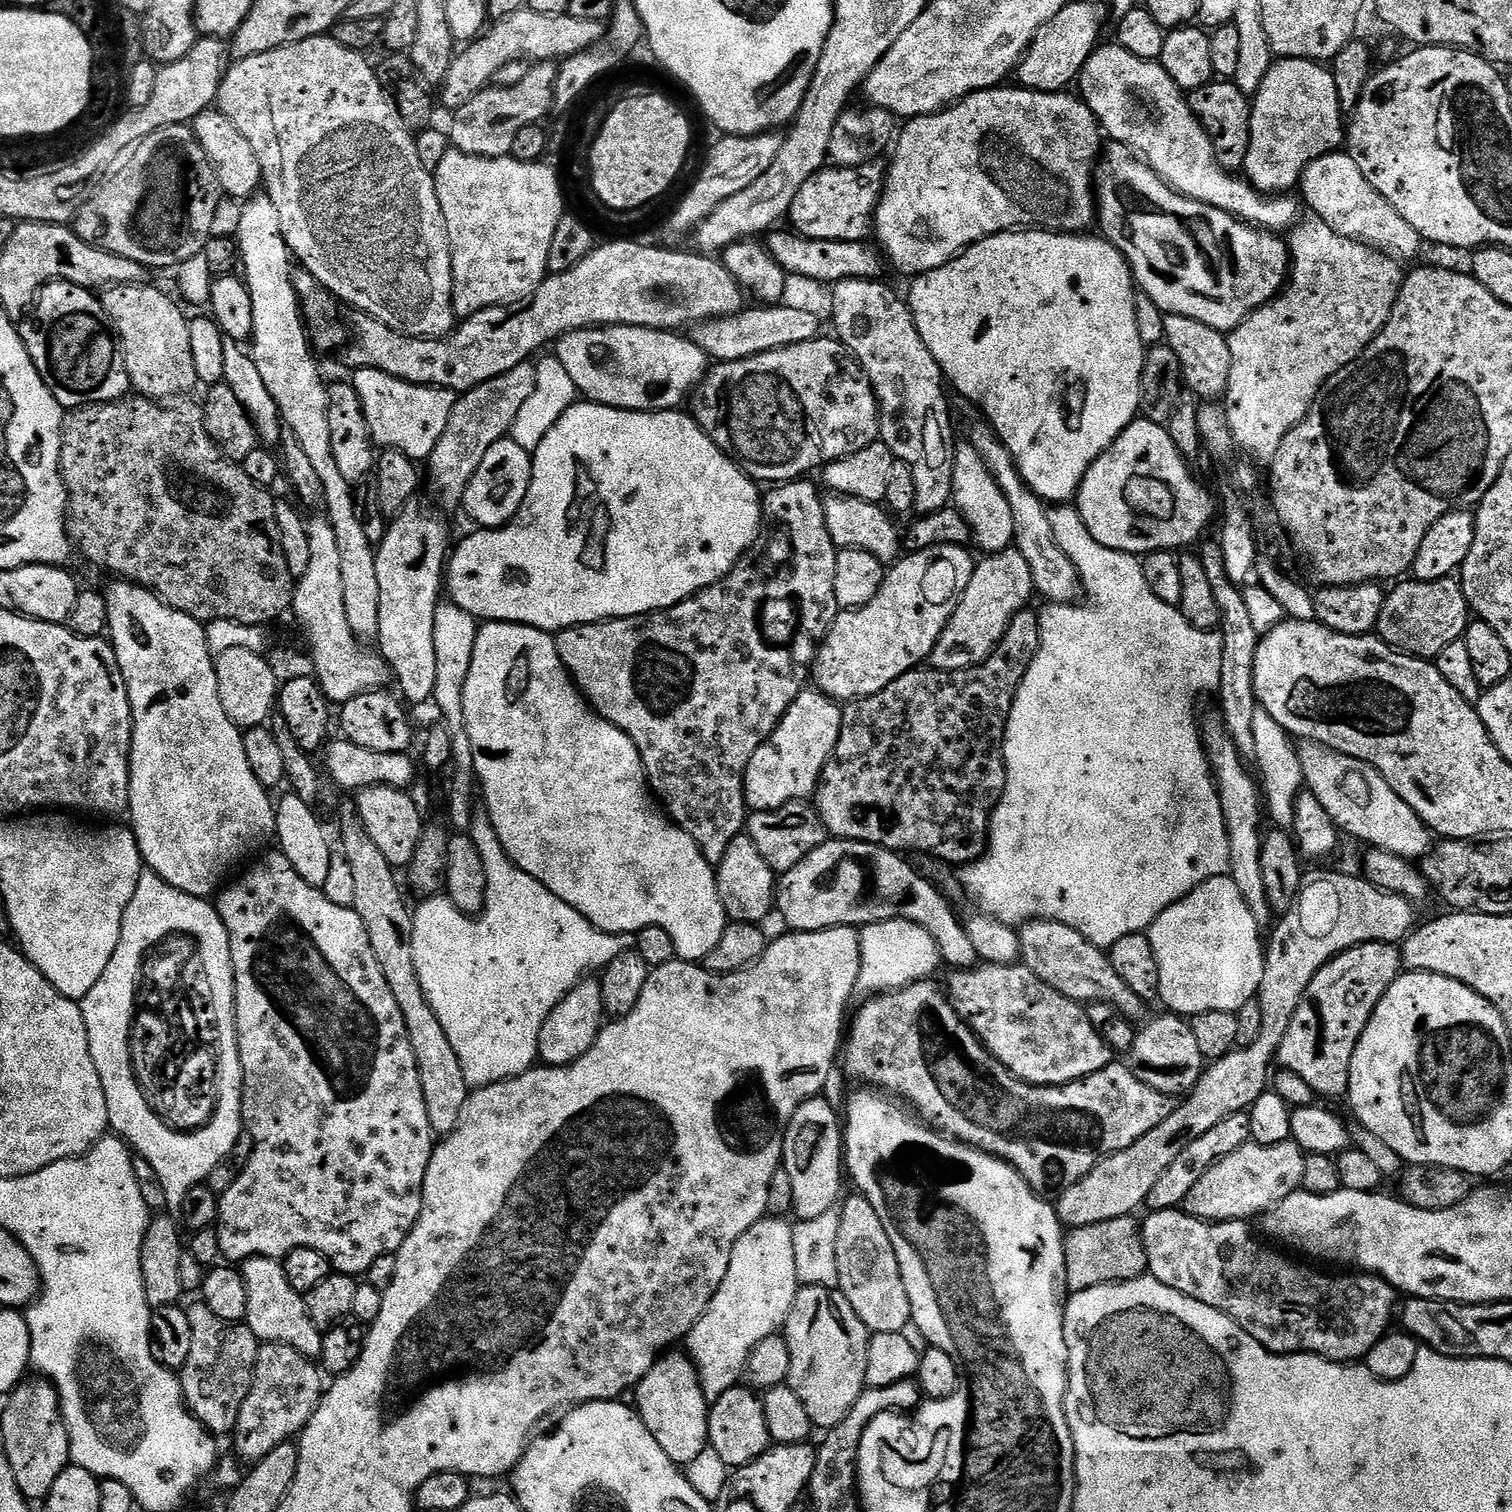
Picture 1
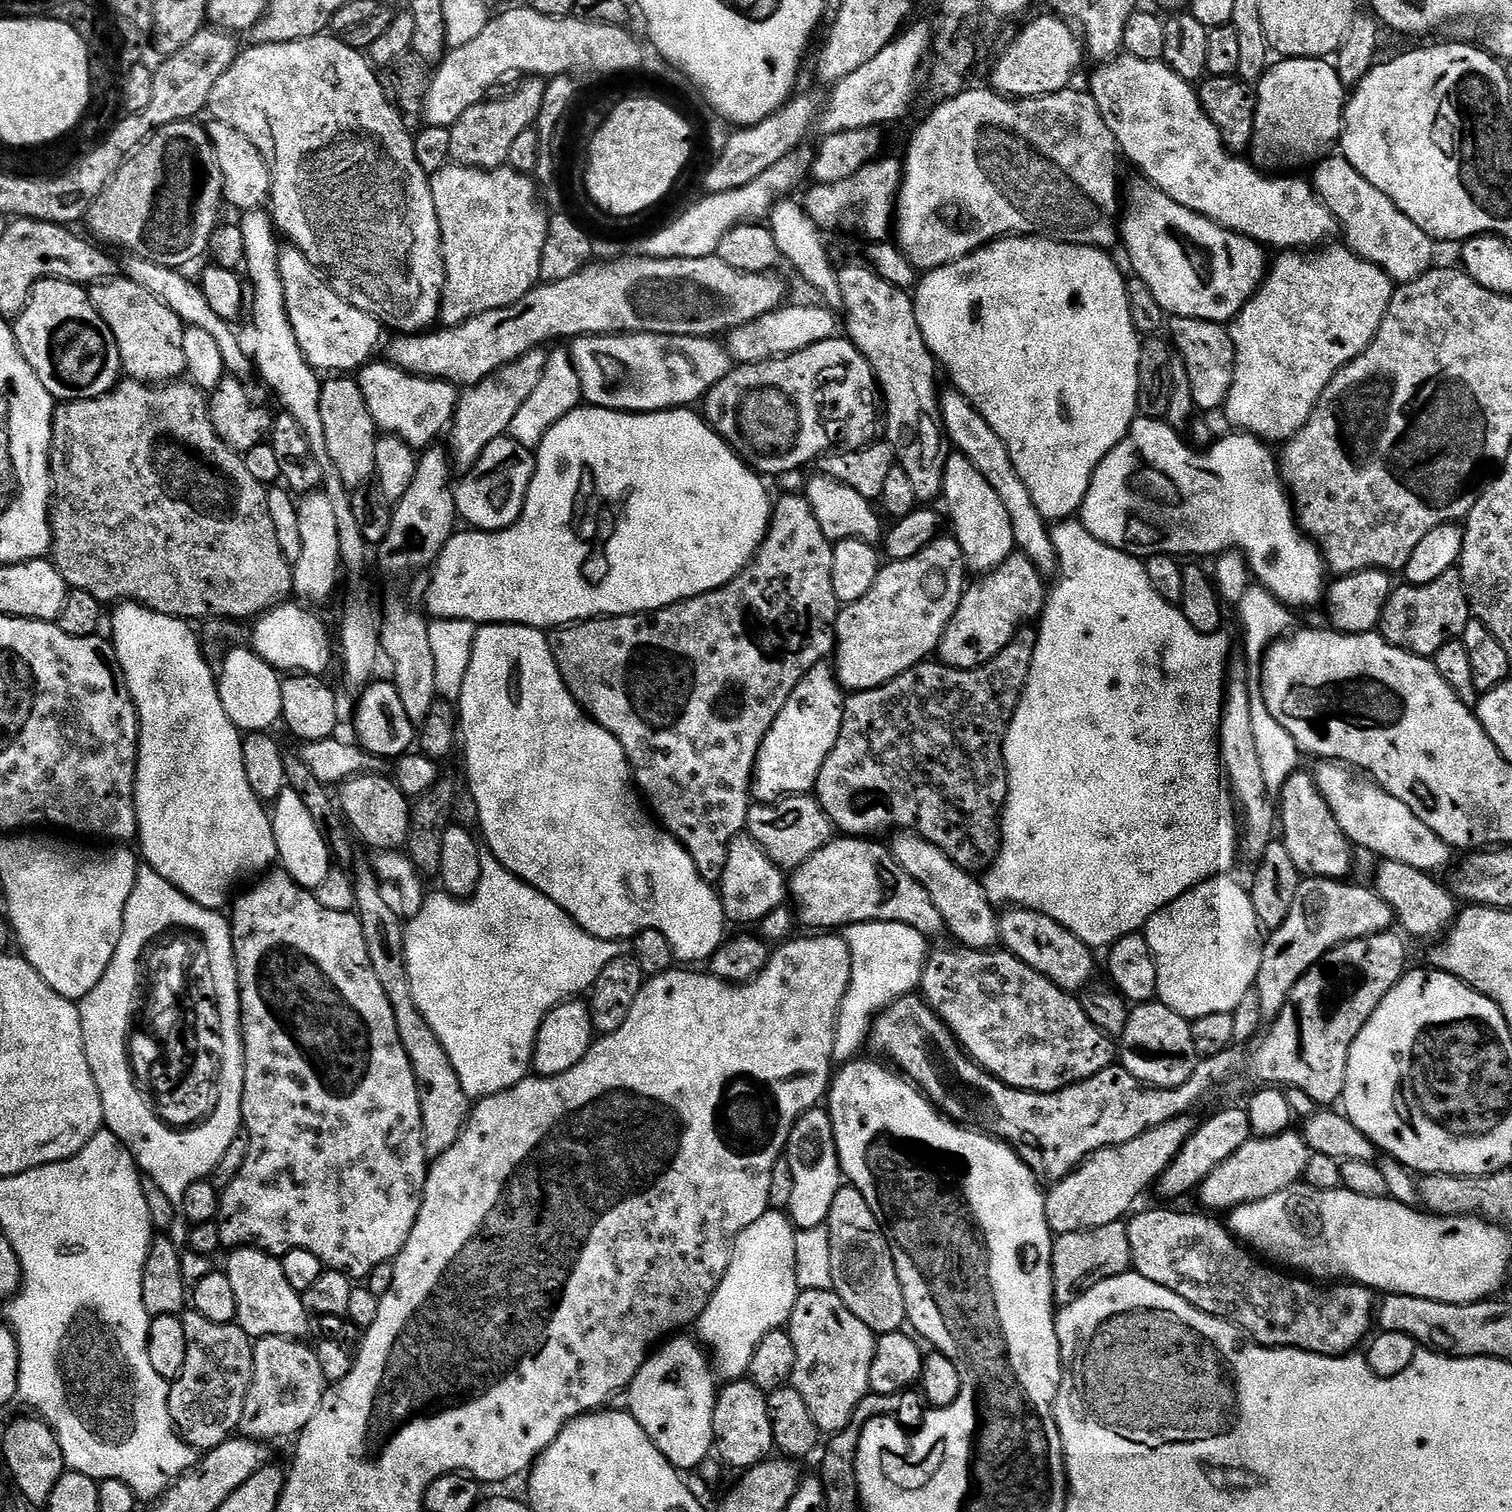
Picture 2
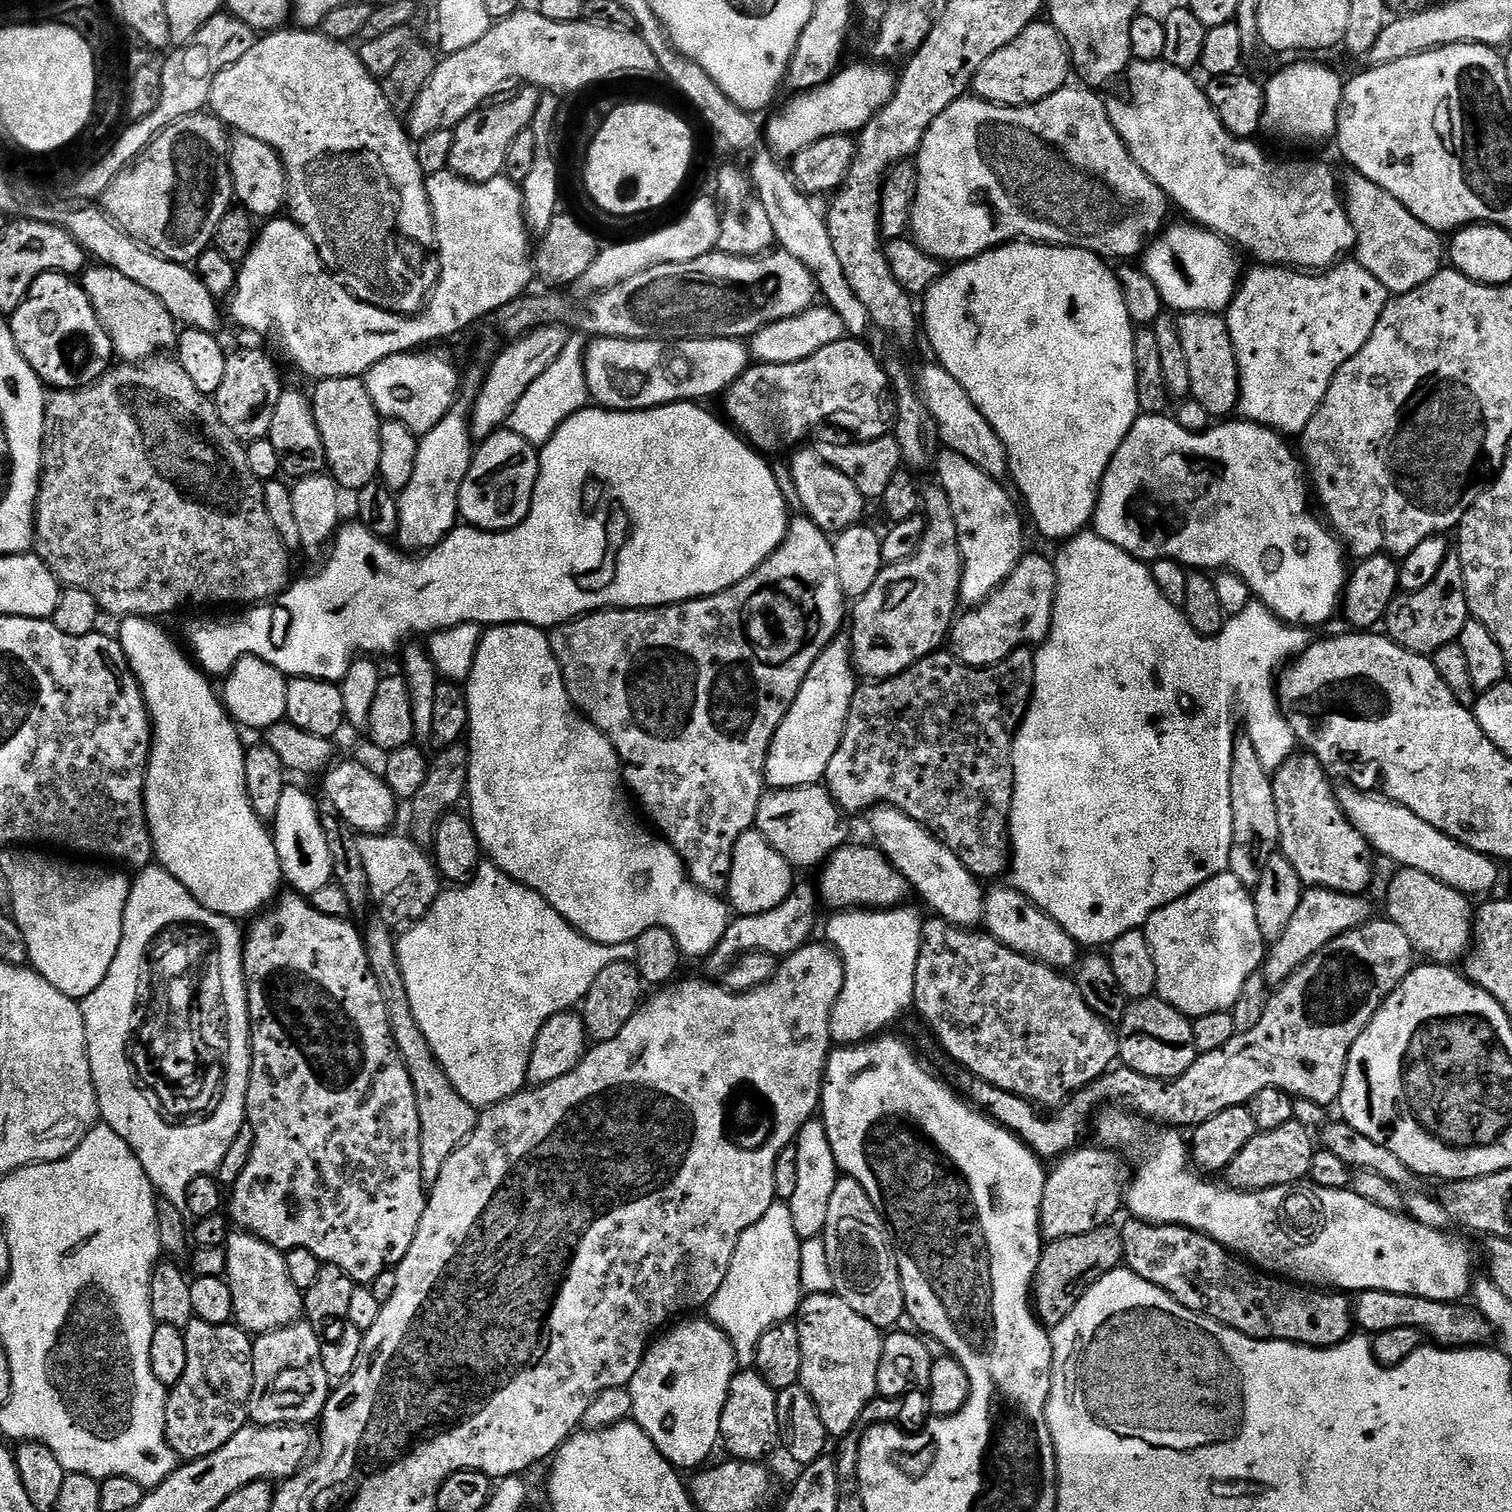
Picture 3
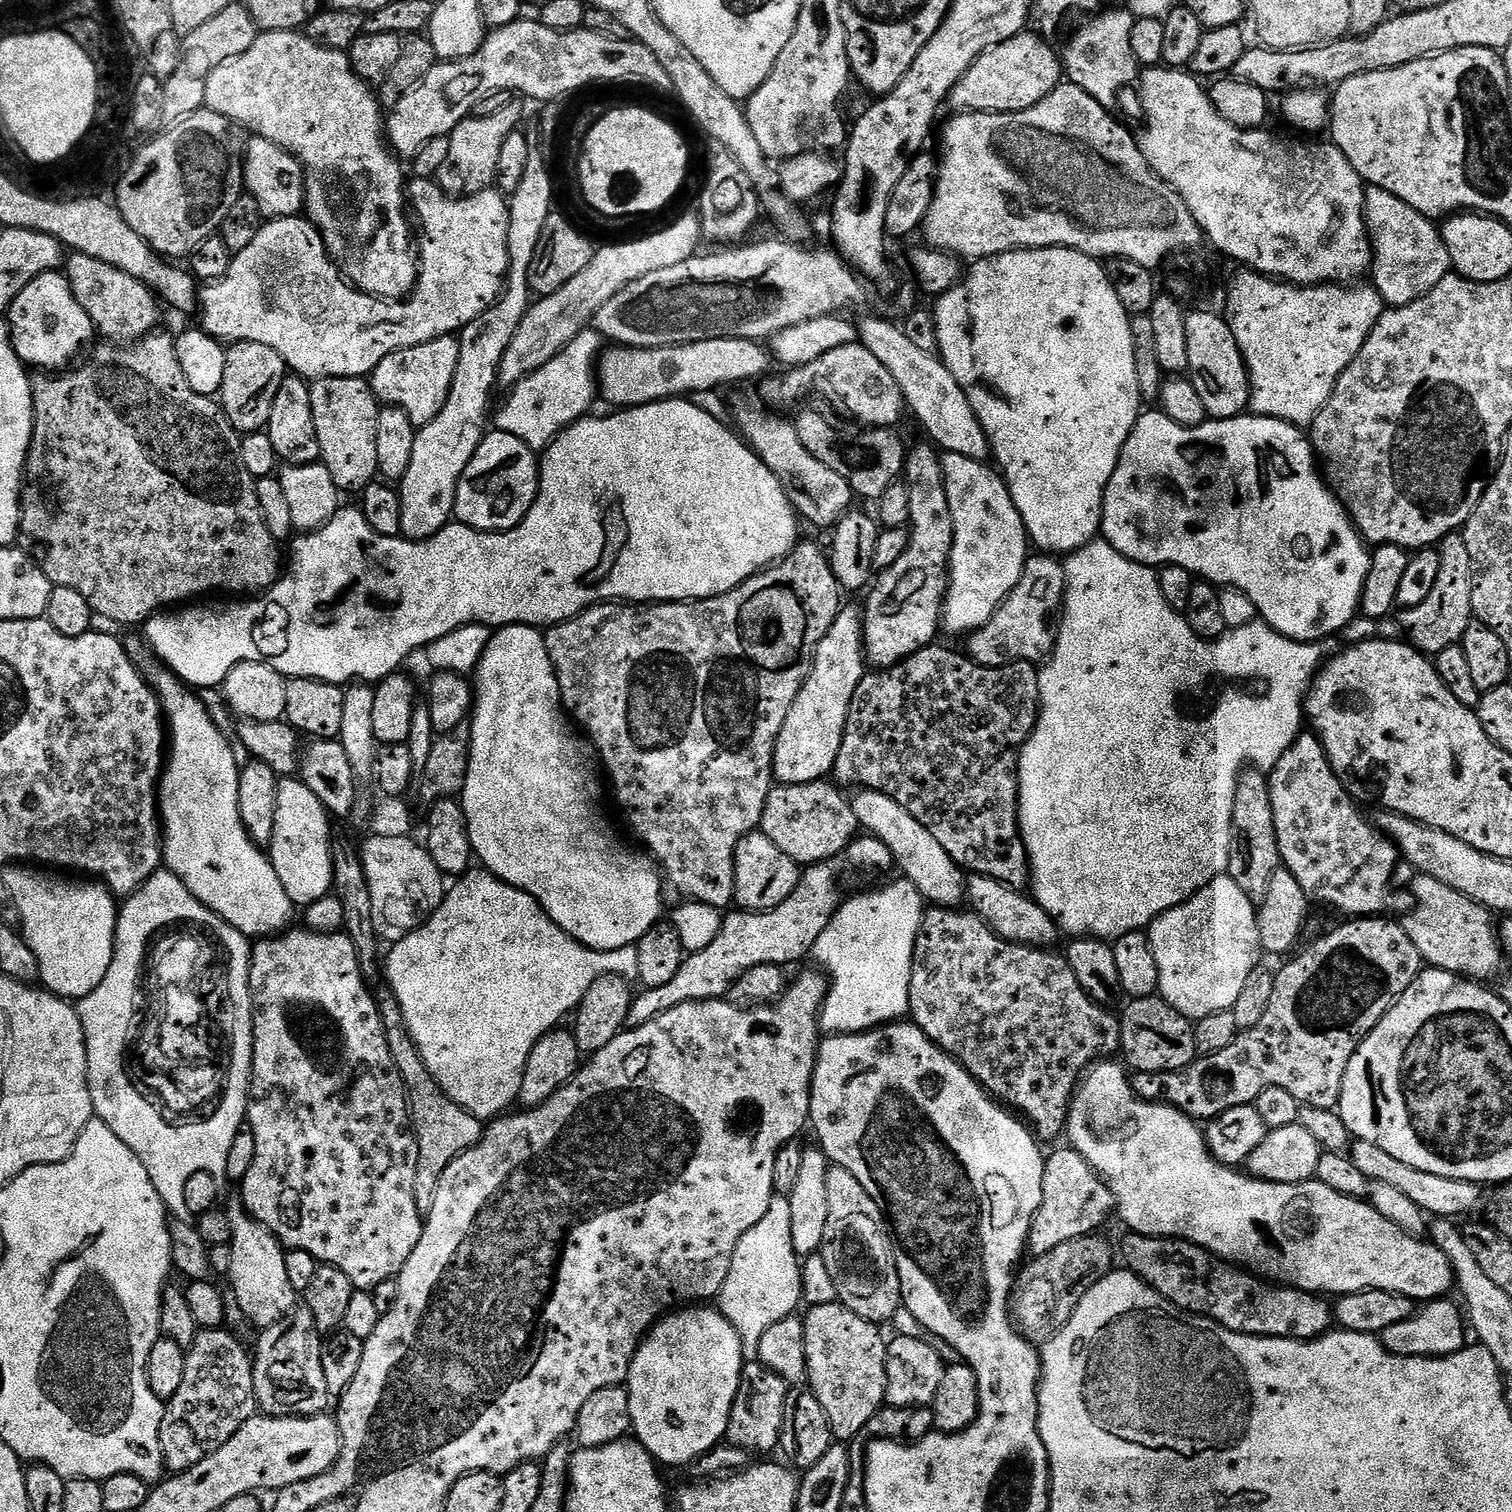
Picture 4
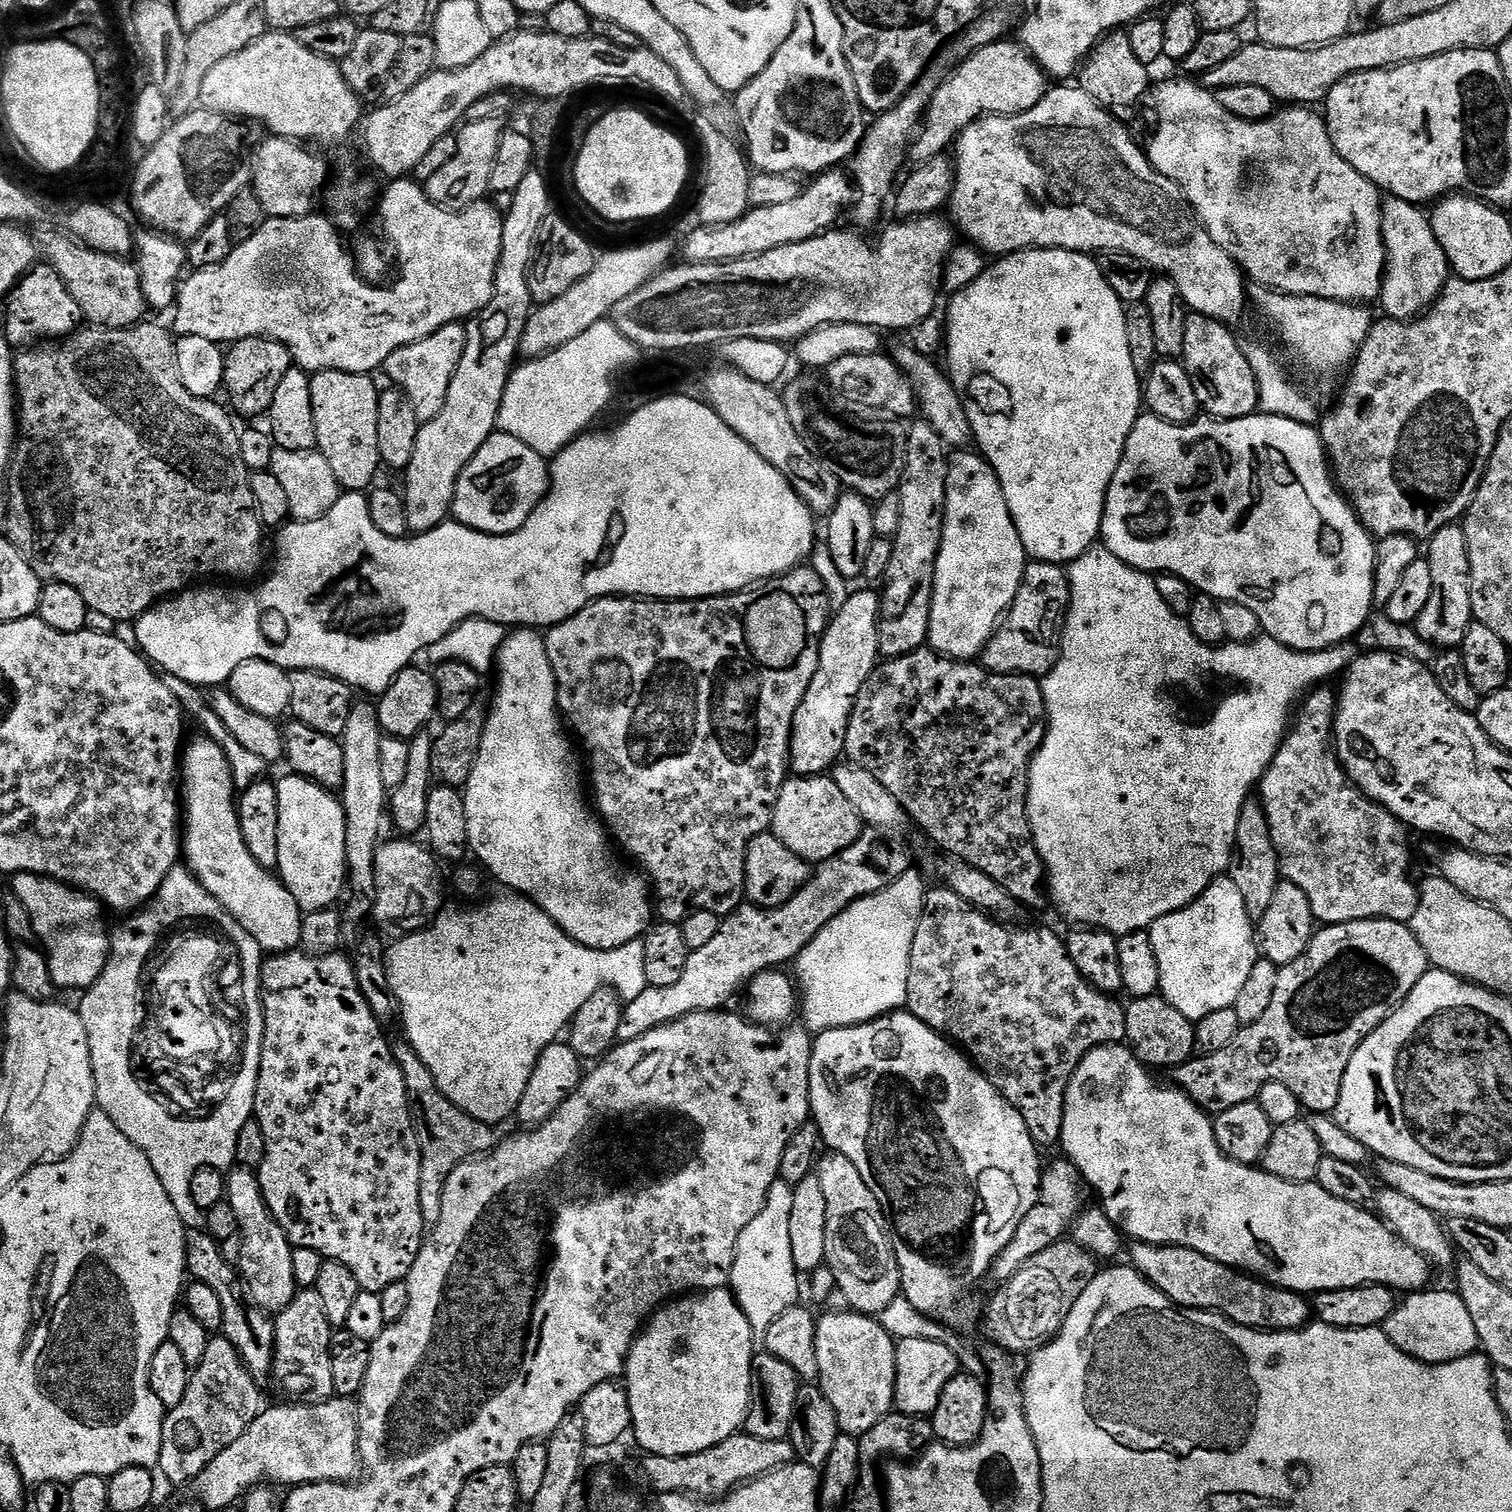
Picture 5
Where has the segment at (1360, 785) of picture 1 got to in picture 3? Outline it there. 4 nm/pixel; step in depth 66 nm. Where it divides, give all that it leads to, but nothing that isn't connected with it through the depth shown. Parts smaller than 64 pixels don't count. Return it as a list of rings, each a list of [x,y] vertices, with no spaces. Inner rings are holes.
[[[1336,788],[1336,797],[1346,818],[1364,835],[1379,855],[1396,860],[1400,868],[1422,870],[1422,874],[1438,878],[1438,882],[1456,888],[1469,898],[1492,894],[1487,892],[1495,890],[1496,883],[1500,880],[1501,868],[1493,857],[1475,852],[1470,846],[1430,826],[1430,822],[1422,822],[1422,818],[1418,818],[1418,814],[1414,814],[1404,804],[1395,804],[1393,800],[1380,796],[1359,792],[1356,788]]]

